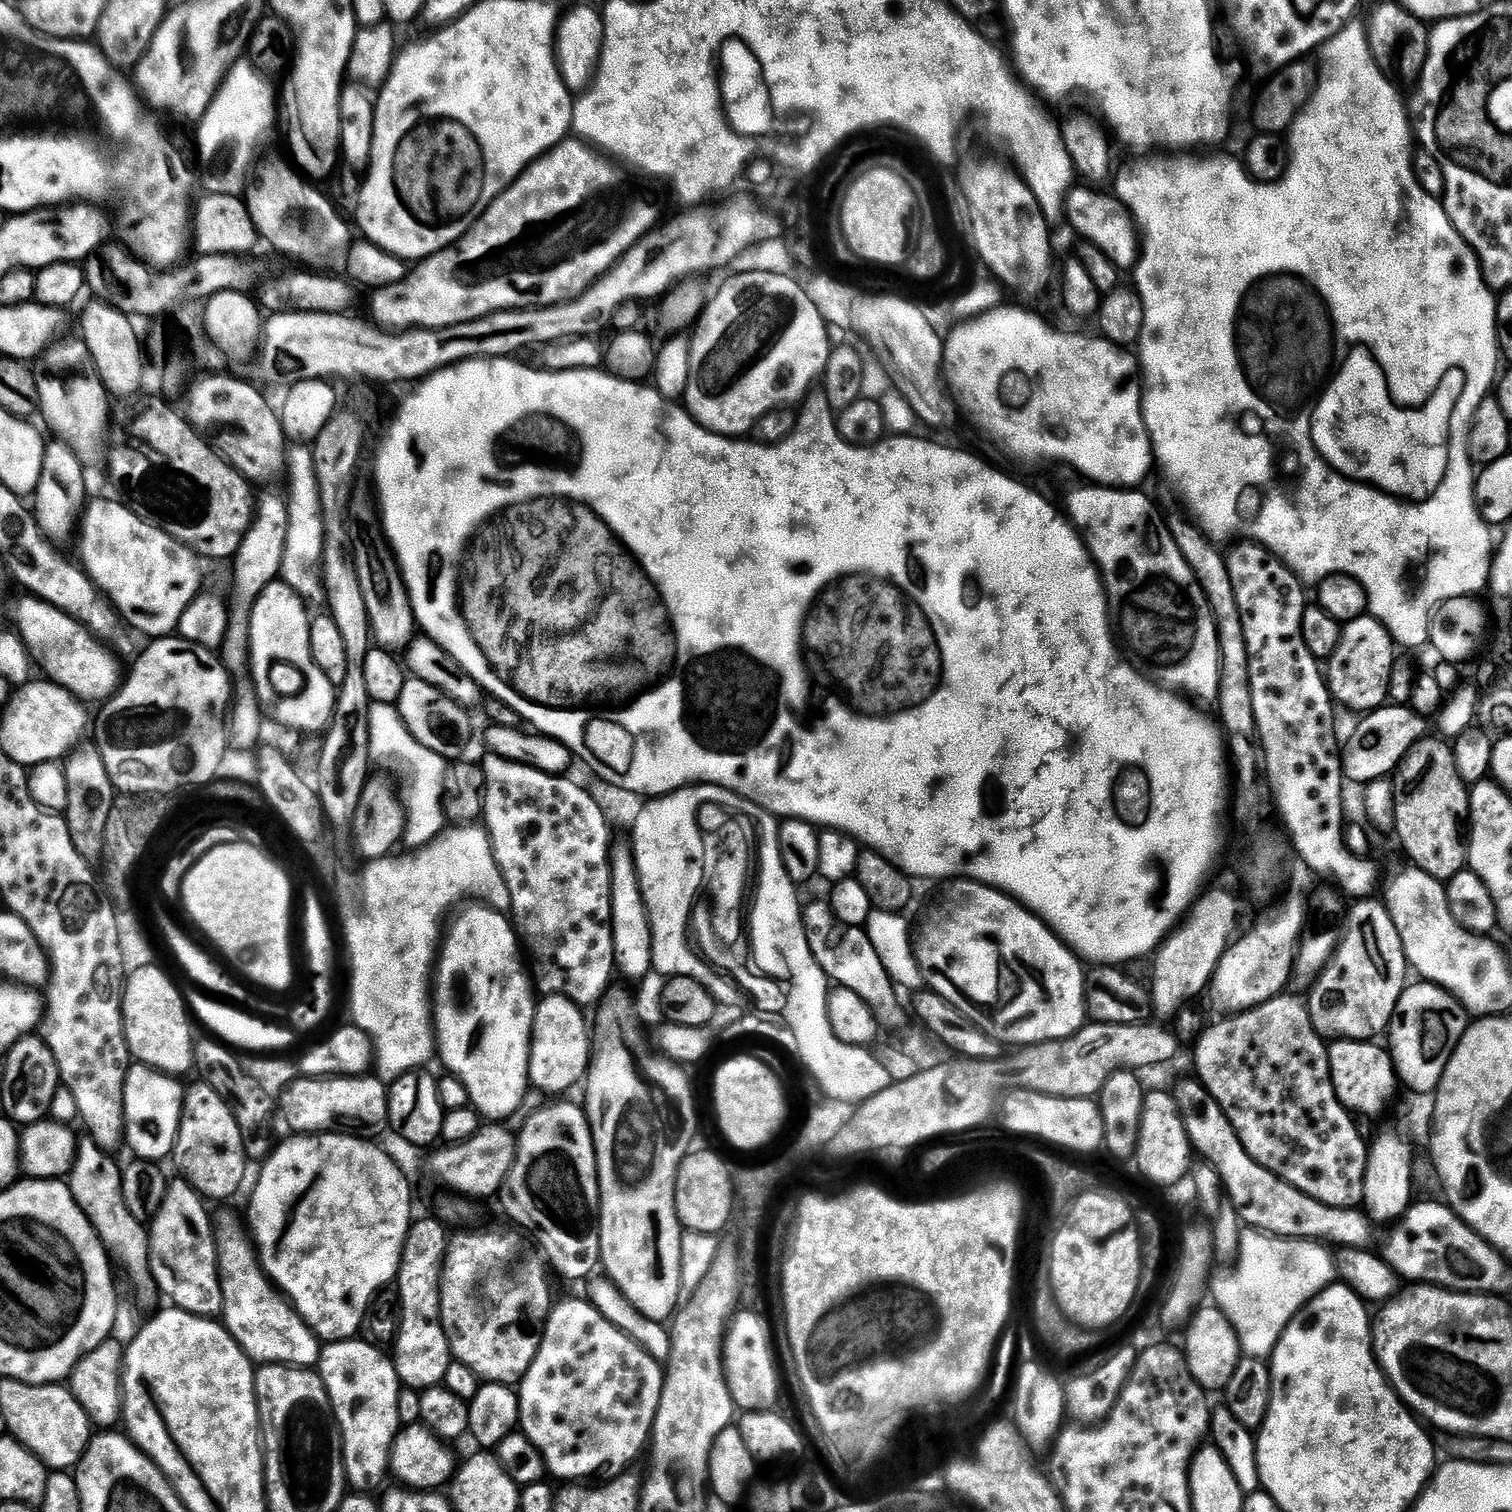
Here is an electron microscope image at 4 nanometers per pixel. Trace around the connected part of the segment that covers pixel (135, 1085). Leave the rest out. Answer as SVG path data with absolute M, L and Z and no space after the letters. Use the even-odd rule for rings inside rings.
M136 1062L129 1067L124 1087L124 1134L137 1161L161 1162L175 1153L186 1091L180 1083L177 1077L146 1064Z

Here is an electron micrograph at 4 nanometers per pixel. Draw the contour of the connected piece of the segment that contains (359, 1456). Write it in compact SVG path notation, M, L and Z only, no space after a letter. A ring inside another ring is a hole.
M353 1338L350 1340L333 1340L325 1343L320 1349L320 1359L318 1361L318 1371L322 1382L328 1391L328 1397L332 1403L332 1409L336 1415L336 1421L340 1423L340 1433L344 1439L344 1475L346 1484L353 1493L356 1494L376 1494L376 1491L384 1484L384 1479L389 1479L390 1465L392 1462L392 1444L396 1440L396 1435L400 1433L402 1423L399 1418L399 1398L402 1391L400 1376L396 1372L396 1365L391 1359L384 1357L385 1353L377 1348L375 1344L367 1344L362 1338Z

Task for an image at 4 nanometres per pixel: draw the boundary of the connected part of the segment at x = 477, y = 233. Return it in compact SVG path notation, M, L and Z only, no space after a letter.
M568 138L556 145L550 152L544 153L540 159L524 169L524 174L517 178L505 192L480 215L476 225L471 228L460 240L450 248L443 248L435 252L427 260L421 260L407 273L404 280L396 284L377 287L372 296L371 319L377 325L388 330L406 330L402 328L416 327L417 330L426 328L453 328L456 324L465 324L471 320L481 320L484 316L492 316L495 312L507 312L509 310L531 310L533 308L555 308L568 303L569 300L577 299L584 295L588 289L596 283L609 269L617 263L631 248L649 232L661 223L660 208L652 200L640 200L632 208L632 180L623 172L615 159L601 154L595 147L581 142L576 138Z

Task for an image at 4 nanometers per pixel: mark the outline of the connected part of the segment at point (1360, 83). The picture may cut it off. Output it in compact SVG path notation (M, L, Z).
M1349 22L1349 23L1347 23L1347 24L1345 24L1345 26L1344 26L1344 28L1343 28L1343 29L1341 29L1341 31L1340 31L1340 32L1338 32L1338 33L1336 33L1336 35L1335 35L1335 36L1333 36L1333 37L1332 37L1332 39L1331 39L1331 40L1329 40L1329 41L1328 41L1328 43L1327 43L1327 44L1325 44L1325 45L1323 45L1323 47L1321 47L1321 48L1320 48L1320 49L1319 49L1319 52L1318 52L1318 57L1319 57L1319 56L1320 56L1320 66L1319 66L1319 64L1318 64L1318 75L1317 75L1317 77L1316 77L1316 79L1315 79L1315 81L1314 81L1314 87L1313 87L1313 88L1312 88L1312 89L1311 89L1311 92L1310 92L1310 95L1309 95L1309 97L1308 97L1308 99L1307 99L1307 100L1305 100L1305 101L1304 101L1304 106L1303 106L1303 108L1301 108L1301 109L1300 109L1300 111L1299 111L1299 112L1297 112L1297 114L1296 114L1296 118L1295 118L1295 120L1293 120L1293 122L1292 122L1292 126L1291 126L1291 129L1290 129L1290 131L1289 131L1289 132L1288 132L1288 133L1287 133L1287 136L1286 136L1286 143L1287 143L1287 146L1288 146L1288 170L1287 170L1287 172L1285 172L1285 174L1284 174L1284 177L1282 177L1282 178L1281 178L1281 179L1280 179L1280 180L1277 180L1277 181L1276 181L1276 183L1275 183L1275 184L1262 184L1262 183L1260 183L1260 181L1258 181L1258 180L1254 180L1254 179L1252 179L1252 177L1251 177L1251 176L1249 176L1249 175L1248 175L1248 170L1247 170L1247 168L1245 168L1245 167L1244 167L1244 165L1243 165L1243 163L1241 163L1241 161L1240 161L1240 160L1239 160L1239 159L1236 159L1236 160L1231 160L1231 158L1230 158L1230 157L1228 157L1228 156L1196 156L1196 155L1200 155L1200 154L1168 154L1168 155L1172 155L1172 156L1152 156L1152 155L1156 155L1156 154L1148 154L1148 155L1145 155L1145 156L1148 156L1148 157L1146 157L1146 158L1145 158L1145 160L1136 160L1136 161L1134 161L1134 162L1133 162L1133 164L1128 164L1128 165L1126 165L1126 166L1125 166L1125 168L1124 168L1124 169L1122 169L1122 170L1121 170L1121 172L1120 172L1120 173L1118 173L1118 174L1117 174L1117 176L1116 176L1116 189L1114 189L1114 195L1115 195L1115 197L1116 197L1116 199L1117 199L1117 200L1120 200L1120 201L1121 201L1121 202L1122 202L1122 203L1124 203L1124 206L1125 206L1125 208L1127 208L1127 209L1128 209L1128 211L1129 211L1129 212L1131 212L1131 213L1132 213L1132 218L1133 218L1133 220L1135 220L1135 221L1136 221L1136 223L1137 223L1137 225L1138 225L1138 228L1139 228L1139 231L1140 231L1140 232L1141 232L1141 233L1142 233L1142 251L1141 251L1141 253L1140 253L1140 255L1139 255L1139 257L1138 257L1138 263L1137 263L1137 264L1136 264L1136 265L1135 265L1135 268L1134 268L1134 273L1135 273L1135 272L1136 272L1136 281L1134 281L1134 287L1135 287L1135 289L1136 289L1136 291L1137 291L1137 292L1139 292L1139 294L1140 294L1140 297L1141 297L1141 298L1142 298L1142 302L1143 302L1143 303L1144 303L1144 325L1143 325L1143 326L1142 326L1142 334L1141 334L1141 335L1140 335L1140 342L1139 342L1139 345L1138 345L1138 368L1139 368L1139 371L1140 371L1140 372L1141 372L1141 373L1142 373L1142 411L1143 411L1143 414L1144 414L1144 424L1145 424L1145 426L1146 426L1146 427L1147 427L1147 428L1148 428L1148 436L1149 436L1149 438L1150 438L1150 439L1151 439L1151 440L1152 440L1152 451L1153 451L1153 453L1154 453L1154 460L1155 460L1155 463L1156 463L1156 464L1157 464L1157 465L1158 465L1158 468L1161 468L1161 470L1162 470L1162 471L1164 471L1164 476L1165 476L1165 478L1166 478L1166 479L1168 479L1168 480L1169 480L1169 482L1170 482L1170 483L1172 483L1172 484L1173 484L1173 486L1174 486L1174 487L1176 487L1176 492L1177 492L1177 494L1178 494L1178 495L1180 495L1180 500L1181 500L1181 502L1182 502L1182 503L1184 503L1184 504L1185 504L1185 506L1186 506L1186 507L1188 507L1188 512L1189 512L1189 514L1188 514L1188 513L1187 513L1187 515L1188 515L1188 516L1189 516L1189 517L1191 517L1191 519L1192 519L1192 520L1193 520L1193 521L1194 521L1194 524L1195 524L1195 527L1197 527L1197 528L1199 528L1199 529L1200 529L1200 531L1201 531L1201 532L1203 532L1203 533L1204 533L1204 535L1205 535L1205 536L1207 536L1207 537L1208 537L1208 539L1209 539L1209 540L1211 540L1211 541L1212 541L1212 543L1213 543L1213 544L1215 544L1215 545L1217 545L1217 546L1225 546L1225 545L1224 545L1224 544L1228 544L1228 543L1229 543L1229 544L1228 544L1228 545L1231 545L1231 544L1232 544L1232 543L1233 543L1233 542L1236 542L1236 541L1239 541L1239 540L1241 540L1241 541L1244 541L1244 542L1252 542L1252 541L1255 541L1255 543L1257 543L1257 544L1260 544L1260 545L1262 545L1262 546L1263 546L1263 548L1266 548L1266 549L1268 549L1268 551L1270 551L1270 552L1273 552L1273 553L1274 553L1274 554L1275 554L1275 556L1276 556L1276 557L1278 557L1278 558L1279 558L1279 560L1280 560L1280 561L1282 561L1282 563L1283 563L1283 564L1285 564L1285 565L1286 565L1286 566L1287 566L1287 568L1288 568L1288 569L1290 569L1290 571L1292 571L1292 572L1293 572L1293 573L1294 573L1294 574L1295 574L1295 575L1296 575L1296 576L1297 576L1297 577L1298 577L1298 578L1299 578L1299 579L1300 579L1300 580L1301 580L1301 582L1303 582L1303 583L1304 583L1304 584L1305 584L1305 585L1308 585L1308 586L1315 586L1315 585L1317 585L1317 584L1319 584L1319 583L1320 583L1320 581L1322 581L1322 580L1325 580L1325 579L1326 579L1326 577L1327 577L1327 576L1352 576L1352 577L1353 577L1353 578L1354 578L1354 579L1355 579L1355 580L1357 580L1357 581L1358 581L1358 582L1359 582L1359 584L1361 584L1361 586L1363 586L1363 587L1364 587L1364 589L1365 589L1365 590L1366 590L1366 594L1367 594L1367 595L1368 595L1368 606L1369 606L1369 609L1370 609L1370 615L1372 615L1372 617L1374 617L1374 618L1375 618L1375 619L1376 619L1376 620L1377 620L1377 622L1378 622L1378 623L1380 623L1380 624L1381 624L1381 625L1382 625L1382 626L1386 626L1386 630L1387 630L1387 631L1388 631L1388 632L1389 632L1389 634L1391 634L1391 635L1392 635L1392 638L1393 638L1393 640L1395 640L1395 641L1396 641L1396 643L1397 643L1397 645L1399 645L1399 647L1400 647L1400 648L1401 648L1401 649L1404 649L1404 648L1420 648L1420 647L1422 647L1422 646L1423 646L1423 644L1425 644L1425 645L1427 645L1427 644L1428 644L1428 643L1429 643L1429 640L1430 640L1430 625L1431 625L1431 622L1432 622L1432 613L1433 613L1433 612L1435 612L1435 611L1436 611L1436 609L1437 609L1437 608L1439 608L1439 607L1440 607L1440 605L1441 605L1441 604L1444 604L1444 603L1445 603L1445 602L1446 602L1446 601L1447 601L1447 600L1453 600L1453 599L1454 599L1454 598L1458 598L1458 597L1459 597L1459 596L1470 596L1470 597L1475 597L1475 596L1476 596L1476 595L1477 595L1477 594L1480 594L1480 593L1476 593L1476 592L1480 592L1480 591L1482 591L1482 590L1483 590L1483 588L1484 588L1484 591L1485 591L1485 589L1487 589L1487 588L1488 588L1488 587L1489 587L1489 584L1490 584L1490 577L1491 577L1491 574L1492 574L1492 557L1493 557L1493 555L1494 555L1494 540L1493 540L1493 544L1492 544L1492 532L1493 532L1493 529L1492 529L1492 528L1491 528L1491 527L1490 527L1490 525L1489 525L1489 524L1487 524L1487 523L1486 523L1486 521L1485 521L1485 520L1483 520L1483 519L1482 519L1482 517L1481 517L1481 516L1480 516L1480 510L1479 510L1479 508L1477 508L1477 507L1476 507L1476 476L1475 476L1475 475L1474 475L1474 471L1473 471L1473 472L1472 472L1472 469L1474 469L1474 463L1473 463L1473 460L1472 460L1472 458L1471 458L1471 456L1469 456L1469 453L1468 453L1468 440L1469 440L1469 436L1470 436L1470 434L1471 434L1471 430L1472 430L1472 423L1473 423L1473 420L1474 420L1474 418L1475 418L1475 414L1476 414L1476 412L1477 412L1477 411L1478 411L1478 409L1479 409L1479 406L1480 406L1480 403L1482 403L1482 401L1483 401L1483 400L1485 400L1485 399L1487 399L1487 398L1488 398L1488 397L1489 397L1489 396L1490 396L1490 393L1491 393L1491 392L1492 392L1492 391L1493 391L1493 388L1494 388L1494 385L1495 385L1495 384L1496 384L1496 383L1497 383L1497 380L1498 380L1498 371L1497 371L1497 372L1496 372L1496 367L1498 367L1498 366L1499 366L1499 364L1502 364L1502 357L1501 357L1501 354L1500 354L1500 347L1499 347L1499 346L1497 346L1497 345L1496 345L1496 301L1497 301L1497 297L1496 297L1496 296L1495 296L1495 295L1494 295L1494 292L1493 292L1493 289L1491 289L1491 288L1489 288L1489 287L1488 287L1488 284L1487 284L1487 283L1486 283L1486 281L1485 281L1485 280L1484 280L1484 275L1483 275L1483 274L1482 274L1482 270L1481 270L1481 269L1480 269L1480 259L1479 259L1479 258L1478 258L1478 257L1476 257L1476 255L1475 255L1475 254L1474 254L1474 250L1473 250L1473 249L1472 249L1472 247L1471 247L1471 246L1469 246L1469 244L1468 244L1468 243L1466 243L1466 242L1465 242L1465 241L1464 241L1464 240L1463 240L1463 239L1462 239L1462 238L1461 238L1461 237L1460 237L1460 235L1459 235L1459 234L1458 234L1458 230L1454 230L1454 226L1453 226L1453 225L1452 225L1452 223L1451 223L1451 222L1450 222L1450 218L1449 218L1449 217L1448 217L1448 215L1447 215L1447 214L1446 214L1446 210L1445 210L1445 209L1444 209L1444 206L1443 206L1443 203L1441 203L1441 201L1440 201L1440 200L1439 200L1439 199L1437 199L1437 197L1434 197L1434 196L1431 196L1431 195L1430 195L1430 194L1426 194L1426 190L1425 190L1425 189L1424 189L1424 187L1422 187L1422 185L1421 185L1421 184L1420 184L1420 183L1419 183L1419 182L1418 182L1418 178L1417 178L1417 177L1416 177L1416 169L1415 169L1415 167L1414 167L1414 151L1413 151L1413 152L1412 152L1412 144L1413 144L1413 148L1414 148L1414 129L1413 129L1413 127L1412 127L1412 125L1411 125L1411 123L1410 123L1410 112L1409 112L1409 109L1408 109L1408 108L1407 108L1407 107L1406 107L1406 100L1405 100L1405 97L1404 97L1404 100L1403 100L1403 98L1402 98L1402 97L1400 97L1400 92L1401 92L1401 89L1400 89L1400 88L1399 88L1399 87L1397 87L1397 85L1395 85L1395 84L1393 84L1393 83L1392 83L1392 81L1391 81L1391 80L1389 80L1389 79L1388 79L1388 77L1387 77L1387 76L1385 76L1385 75L1384 75L1384 72L1383 72L1383 70L1381 70L1381 68L1379 68L1379 67L1378 67L1378 66L1377 66L1377 65L1376 65L1376 60L1375 60L1375 58L1374 58L1374 57L1373 57L1373 56L1372 56L1372 51L1371 51L1371 50L1370 50L1370 46L1369 46L1369 45L1368 45L1368 33L1367 33L1367 31L1366 31L1366 28L1365 28L1365 25L1364 25L1364 24L1363 24L1363 23L1360 23L1360 24L1356 24L1356 23L1357 23L1357 22Z

